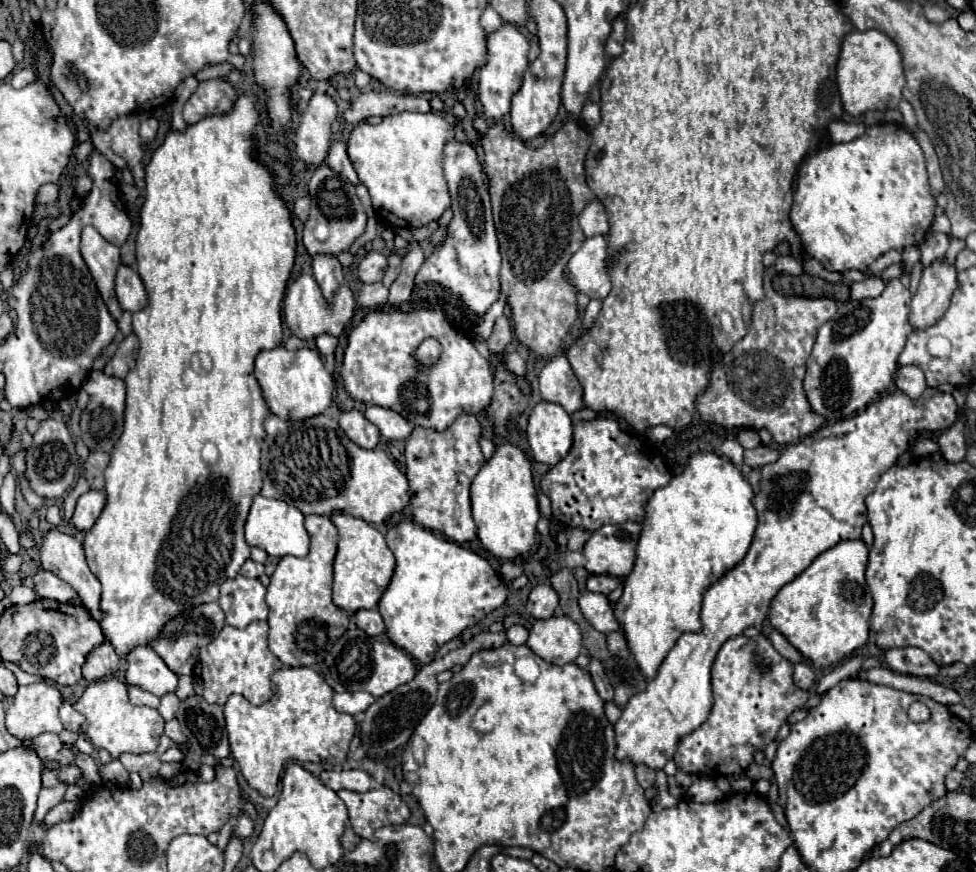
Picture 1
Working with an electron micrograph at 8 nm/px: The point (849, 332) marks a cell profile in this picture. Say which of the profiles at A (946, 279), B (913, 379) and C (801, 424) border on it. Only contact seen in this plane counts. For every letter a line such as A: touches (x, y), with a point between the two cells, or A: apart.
A: touches (909, 313)
B: touches (894, 374)
C: touches (805, 367)

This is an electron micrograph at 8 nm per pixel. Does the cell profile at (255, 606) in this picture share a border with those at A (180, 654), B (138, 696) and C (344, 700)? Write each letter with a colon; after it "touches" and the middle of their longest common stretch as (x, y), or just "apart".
A: touches (222, 611)
B: apart
C: apart

